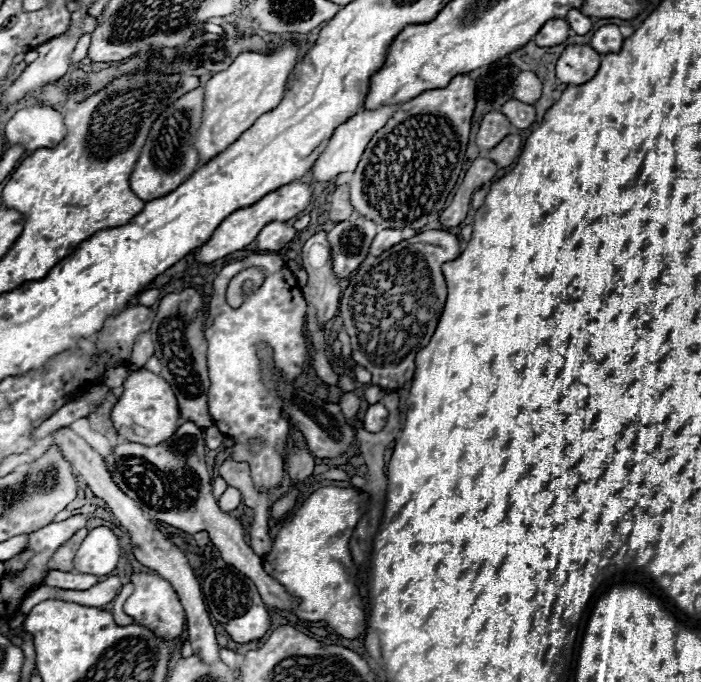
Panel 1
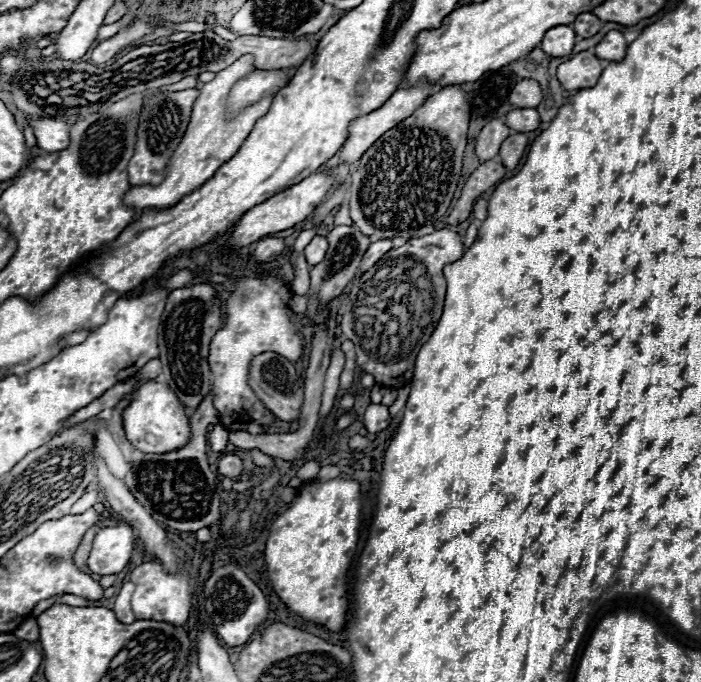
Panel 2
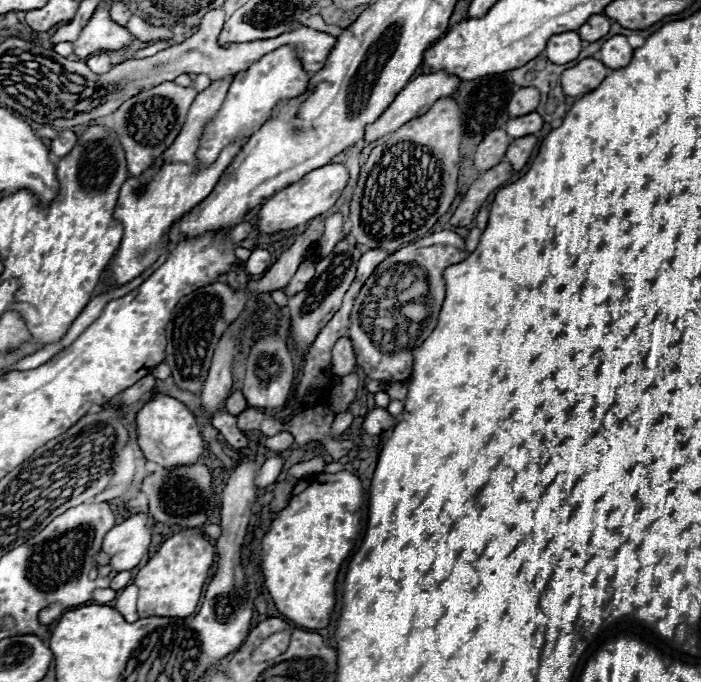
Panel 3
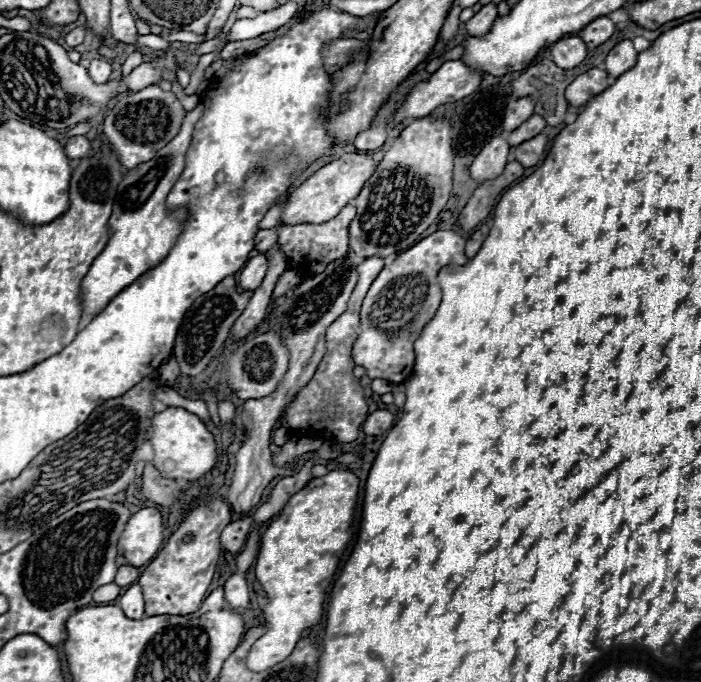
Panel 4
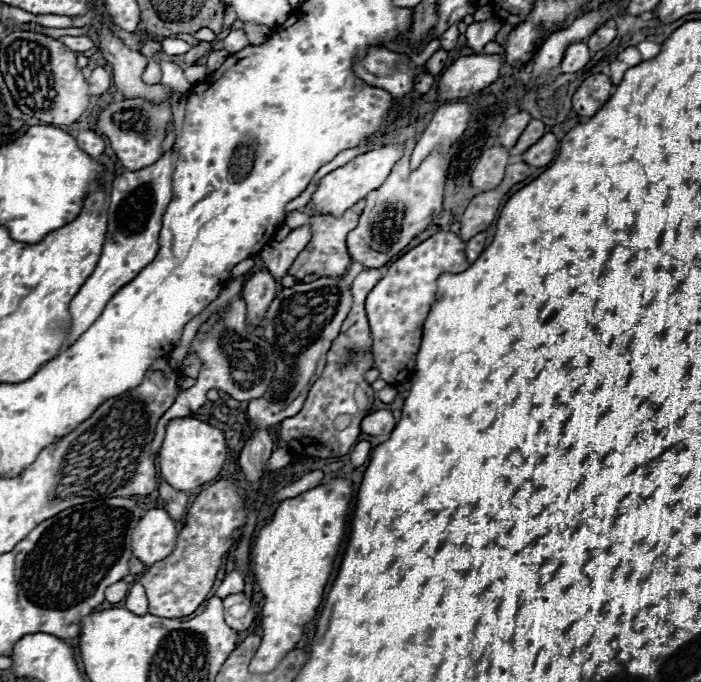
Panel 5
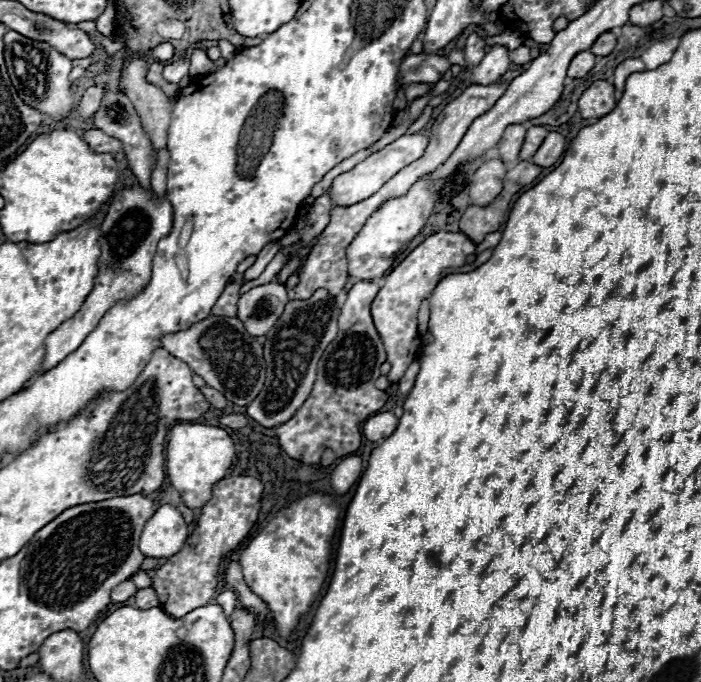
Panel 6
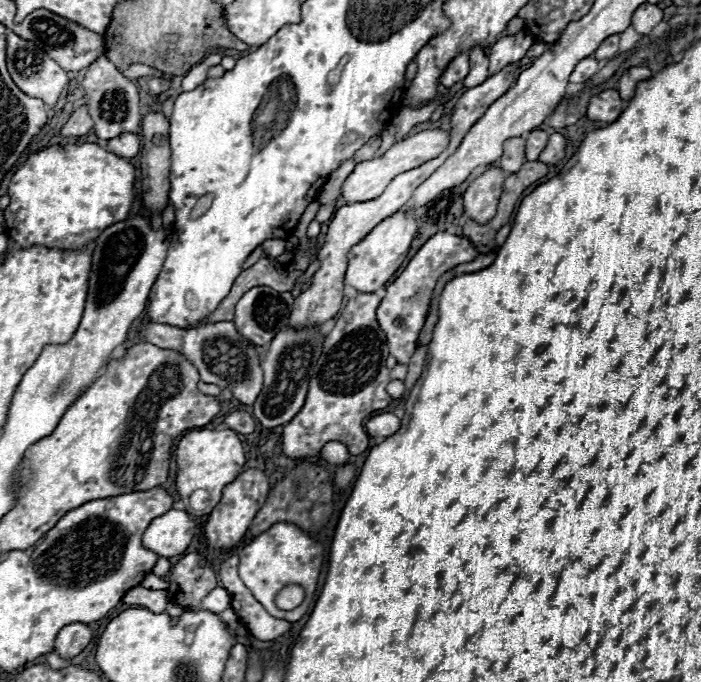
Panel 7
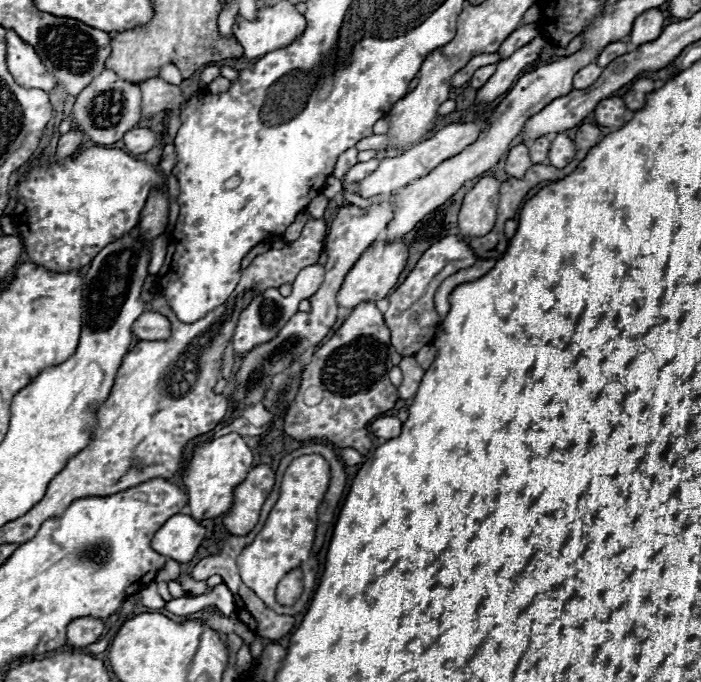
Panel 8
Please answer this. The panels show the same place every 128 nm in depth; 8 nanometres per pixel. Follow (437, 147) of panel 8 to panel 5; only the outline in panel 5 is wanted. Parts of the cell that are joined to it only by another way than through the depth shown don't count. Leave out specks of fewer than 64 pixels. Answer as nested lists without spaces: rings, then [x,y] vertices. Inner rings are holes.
[[[394,144],[394,146],[382,146],[376,150],[370,150],[366,154],[356,156],[354,160],[350,160],[348,164],[332,170],[330,174],[326,174],[316,192],[312,194],[310,202],[304,206],[304,212],[316,212],[316,214],[330,214],[340,218],[352,204],[360,202],[368,192],[376,190],[388,176],[388,172],[392,170],[392,164],[396,164],[396,160],[400,160],[400,156],[404,154],[404,144]]]

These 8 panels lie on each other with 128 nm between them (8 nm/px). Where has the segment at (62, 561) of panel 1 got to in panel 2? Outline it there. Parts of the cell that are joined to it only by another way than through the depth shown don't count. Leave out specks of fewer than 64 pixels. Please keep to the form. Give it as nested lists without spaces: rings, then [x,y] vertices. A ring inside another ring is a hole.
[[[98,526],[88,528],[88,532],[84,534],[84,538],[82,538],[82,542],[80,542],[78,550],[74,552],[74,564],[76,564],[76,566],[78,566],[78,570],[80,570],[80,572],[84,572],[84,574],[88,574],[88,572],[90,572],[90,570],[88,570],[88,566],[86,566],[86,558],[88,558],[88,552],[90,552],[90,546],[92,546],[92,540],[94,540],[96,532],[98,532]]]

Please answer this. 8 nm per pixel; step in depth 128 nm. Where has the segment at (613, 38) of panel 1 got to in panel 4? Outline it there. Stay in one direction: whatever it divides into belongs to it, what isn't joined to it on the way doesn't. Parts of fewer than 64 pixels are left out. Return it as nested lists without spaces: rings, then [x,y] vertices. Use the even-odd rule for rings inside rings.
[[[630,40],[618,42],[618,44],[608,52],[608,56],[606,56],[606,60],[604,60],[606,72],[608,72],[612,78],[620,76],[622,72],[630,70],[630,68],[636,64],[636,56],[638,56],[638,52],[634,50],[634,46],[632,46]]]

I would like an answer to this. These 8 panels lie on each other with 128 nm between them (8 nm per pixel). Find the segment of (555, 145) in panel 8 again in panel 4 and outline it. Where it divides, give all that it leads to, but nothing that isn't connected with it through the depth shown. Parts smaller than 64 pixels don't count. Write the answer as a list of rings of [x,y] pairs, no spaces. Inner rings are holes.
[[[538,134],[538,136],[518,144],[514,148],[514,156],[524,168],[530,168],[546,156],[546,150],[548,150],[548,138],[544,134]]]

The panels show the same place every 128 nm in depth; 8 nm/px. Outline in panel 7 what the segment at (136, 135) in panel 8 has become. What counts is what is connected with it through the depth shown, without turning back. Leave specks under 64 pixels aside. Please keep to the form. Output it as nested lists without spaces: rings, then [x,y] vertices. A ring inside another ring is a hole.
[[[122,134],[118,138],[108,140],[106,148],[120,158],[134,158],[140,152],[142,144],[140,144],[140,138],[136,134]]]

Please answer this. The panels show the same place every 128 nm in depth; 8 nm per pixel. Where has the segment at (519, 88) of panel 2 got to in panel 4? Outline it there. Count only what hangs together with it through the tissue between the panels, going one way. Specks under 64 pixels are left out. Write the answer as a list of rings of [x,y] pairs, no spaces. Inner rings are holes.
[[[530,96],[510,102],[504,112],[504,132],[512,132],[512,128],[518,128],[532,114],[534,114],[534,100]]]

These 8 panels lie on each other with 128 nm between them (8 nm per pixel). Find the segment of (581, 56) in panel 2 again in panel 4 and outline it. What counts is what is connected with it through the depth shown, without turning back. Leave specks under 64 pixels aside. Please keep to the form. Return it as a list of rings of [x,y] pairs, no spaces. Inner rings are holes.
[[[590,68],[568,84],[566,100],[572,106],[584,106],[592,96],[604,92],[606,88],[608,88],[608,72],[600,68]]]

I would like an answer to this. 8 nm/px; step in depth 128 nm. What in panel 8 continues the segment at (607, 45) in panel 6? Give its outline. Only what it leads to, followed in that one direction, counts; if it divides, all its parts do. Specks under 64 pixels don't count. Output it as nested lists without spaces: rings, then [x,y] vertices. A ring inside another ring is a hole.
[[[612,42],[612,44],[608,44],[608,46],[602,50],[602,54],[598,56],[598,64],[600,64],[602,68],[606,68],[612,60],[616,60],[616,56],[622,56],[624,52],[628,52],[628,44],[624,44],[624,42]]]

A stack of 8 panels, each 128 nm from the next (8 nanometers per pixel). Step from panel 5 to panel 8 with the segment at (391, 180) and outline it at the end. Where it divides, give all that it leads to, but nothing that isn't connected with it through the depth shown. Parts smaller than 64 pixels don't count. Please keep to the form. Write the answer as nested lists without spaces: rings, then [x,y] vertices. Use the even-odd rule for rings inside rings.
[[[396,238],[392,242],[386,242],[386,240],[372,242],[372,246],[368,246],[364,250],[364,254],[356,260],[352,270],[344,278],[342,288],[338,292],[338,304],[344,308],[354,308],[356,304],[360,304],[364,300],[376,302],[380,298],[386,298],[390,294],[390,290],[396,286],[396,280],[398,280],[406,260],[408,260],[408,248],[402,242],[402,238]]]

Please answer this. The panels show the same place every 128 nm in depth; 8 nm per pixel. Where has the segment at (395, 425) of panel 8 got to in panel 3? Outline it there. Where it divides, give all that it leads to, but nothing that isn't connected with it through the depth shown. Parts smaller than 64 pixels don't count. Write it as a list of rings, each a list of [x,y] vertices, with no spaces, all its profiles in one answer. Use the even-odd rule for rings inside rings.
[[[374,408],[366,414],[364,418],[364,432],[370,434],[370,436],[376,436],[376,434],[382,434],[384,430],[392,428],[394,426],[394,418],[386,412],[386,408]]]

